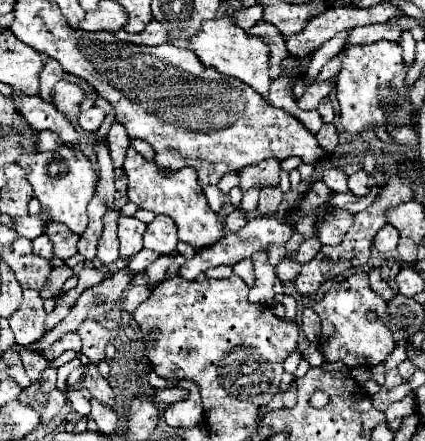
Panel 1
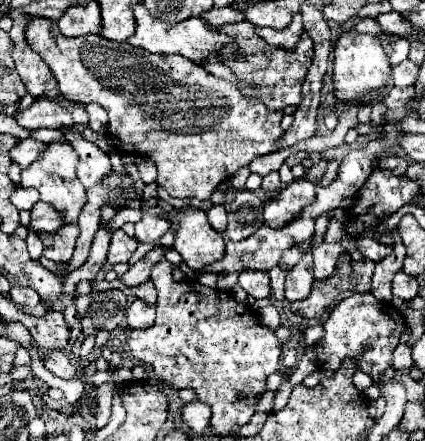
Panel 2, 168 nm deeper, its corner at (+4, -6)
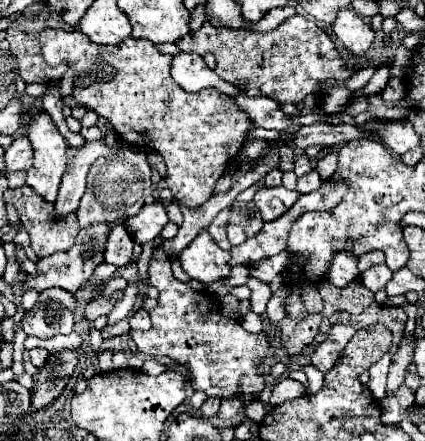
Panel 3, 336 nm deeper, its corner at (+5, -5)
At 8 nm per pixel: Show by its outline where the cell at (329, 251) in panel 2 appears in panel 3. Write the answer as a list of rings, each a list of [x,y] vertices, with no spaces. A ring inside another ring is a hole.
[[[337,253],[333,263],[331,263],[331,269],[327,271],[325,279],[337,287],[345,287],[345,283],[351,283],[359,277],[359,269],[357,269],[357,259],[353,253]]]

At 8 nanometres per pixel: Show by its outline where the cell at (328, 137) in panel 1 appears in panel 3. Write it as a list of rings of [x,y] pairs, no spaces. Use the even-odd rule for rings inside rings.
[[[311,171],[311,173],[307,173],[307,175],[303,175],[303,177],[299,177],[297,179],[297,193],[301,193],[301,195],[305,195],[305,193],[311,193],[311,191],[315,191],[315,189],[319,189],[321,187],[321,177],[317,175],[317,171]]]

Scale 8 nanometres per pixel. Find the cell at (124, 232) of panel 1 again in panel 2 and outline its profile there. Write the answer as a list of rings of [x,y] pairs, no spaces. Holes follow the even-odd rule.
[[[118,228],[112,234],[110,240],[110,248],[108,248],[108,264],[116,264],[116,262],[128,262],[128,258],[132,256],[132,252],[136,250],[138,242],[134,238],[130,238],[122,228]]]

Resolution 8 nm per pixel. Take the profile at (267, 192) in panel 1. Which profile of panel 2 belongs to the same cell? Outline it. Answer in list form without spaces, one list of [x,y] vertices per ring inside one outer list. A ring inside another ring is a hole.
[[[270,172],[268,176],[264,176],[264,180],[262,180],[262,190],[264,190],[264,194],[266,196],[274,196],[278,190],[280,190],[280,176],[278,176],[278,172]]]

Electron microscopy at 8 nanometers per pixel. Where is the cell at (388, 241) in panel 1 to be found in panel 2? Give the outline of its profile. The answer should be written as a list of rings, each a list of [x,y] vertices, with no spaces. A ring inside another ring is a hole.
[[[370,238],[358,240],[358,250],[360,250],[366,258],[370,258],[370,260],[374,260],[374,262],[378,262],[378,260],[382,260],[382,258],[386,258],[386,256],[392,254],[392,248],[390,248],[388,244],[382,244],[382,242],[370,240]]]

